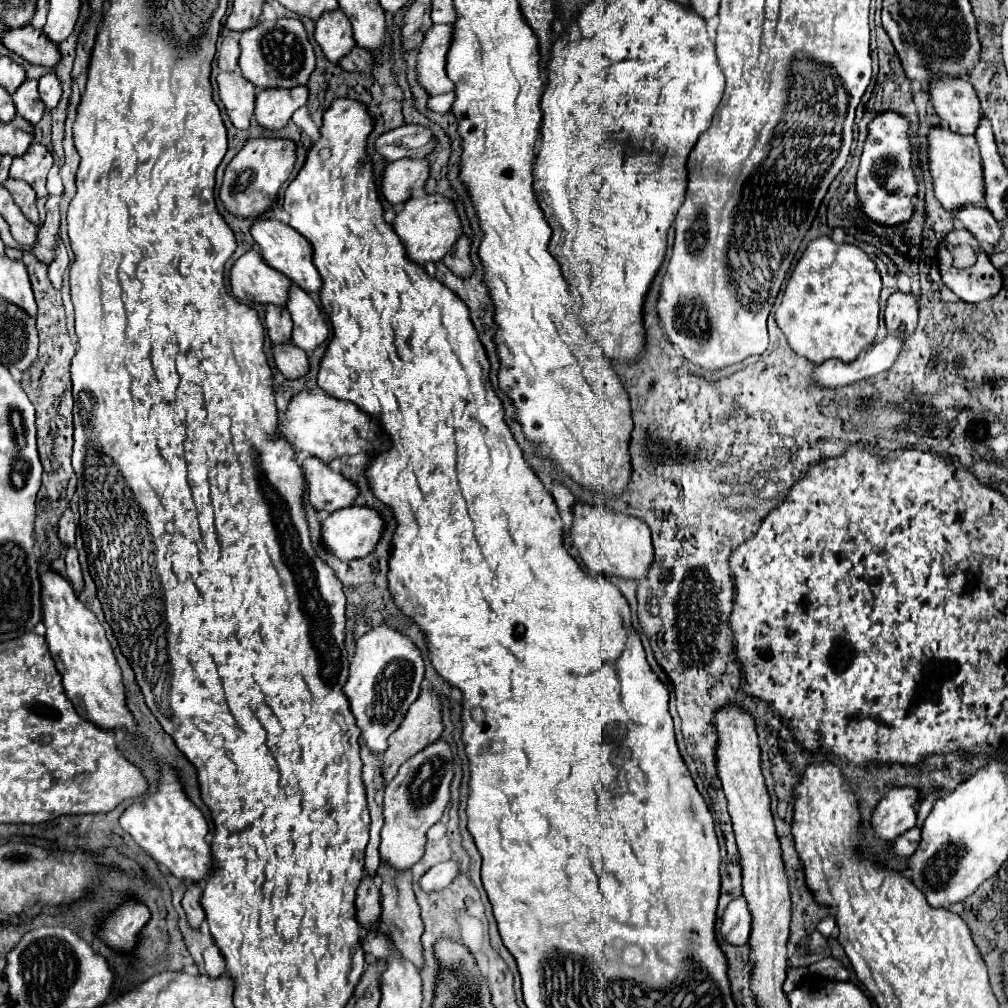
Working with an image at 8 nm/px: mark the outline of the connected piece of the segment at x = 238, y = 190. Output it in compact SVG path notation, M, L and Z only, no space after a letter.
M251 138L245 142L245 146L237 152L237 156L229 162L223 176L223 186L219 190L219 198L225 204L225 208L235 216L261 216L271 208L271 204L277 198L279 188L287 182L291 176L297 154L297 146L293 140L287 138Z

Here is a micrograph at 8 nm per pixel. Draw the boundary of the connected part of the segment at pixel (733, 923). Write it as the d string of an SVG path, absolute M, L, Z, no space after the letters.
M737 898L727 906L727 912L721 920L721 936L725 942L733 946L743 946L749 940L751 930L751 914L745 898Z

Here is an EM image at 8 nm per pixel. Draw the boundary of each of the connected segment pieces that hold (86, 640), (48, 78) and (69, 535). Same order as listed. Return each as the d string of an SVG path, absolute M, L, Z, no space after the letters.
M47 568L41 574L41 602L43 622L47 626L45 640L51 650L51 658L63 676L65 694L73 702L79 716L107 730L125 730L135 734L137 722L125 706L121 670L97 616L77 598L71 582L53 568Z
M47 72L47 74L39 80L39 94L41 94L41 100L45 102L45 106L47 106L49 110L53 110L53 108L59 104L63 90L61 90L61 84L59 84L55 72Z
M67 510L61 520L59 520L59 540L65 546L73 546L75 544L75 524L73 524L73 514L71 510Z

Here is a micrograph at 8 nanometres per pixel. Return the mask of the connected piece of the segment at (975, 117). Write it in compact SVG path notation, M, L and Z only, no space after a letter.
M949 76L947 82L931 80L929 100L947 128L959 134L975 134L983 110L973 86L965 78Z

